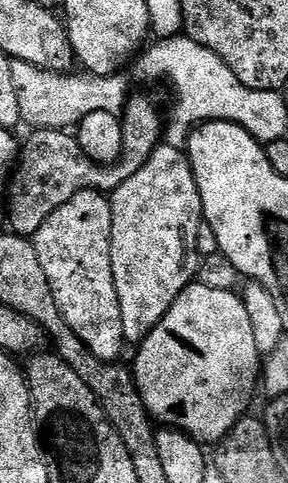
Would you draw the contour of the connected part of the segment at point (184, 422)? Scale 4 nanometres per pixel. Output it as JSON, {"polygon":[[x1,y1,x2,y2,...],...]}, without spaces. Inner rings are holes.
{"polygon":[[196,281,183,288,167,313,145,334,136,351,131,374,142,406,158,424,184,431,205,445,220,441,232,429,239,418,237,406,245,391,245,378,259,371,259,352,240,294,236,290,209,289]]}

